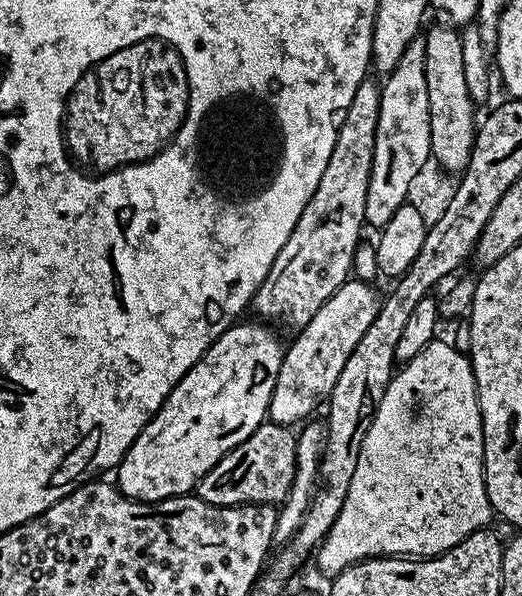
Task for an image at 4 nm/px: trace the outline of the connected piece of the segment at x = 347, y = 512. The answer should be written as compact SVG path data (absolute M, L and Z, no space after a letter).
M433 341L427 344L422 352L411 359L405 360L402 372L400 370L393 376L383 399L374 411L368 429L364 433L364 441L360 445L360 457L356 457L356 473L352 473L352 485L348 485L348 497L344 497L344 509L340 509L340 517L332 525L325 539L316 550L318 567L327 577L340 574L344 568L359 563L361 559L381 559L383 557L433 557L442 555L452 549L464 537L474 531L483 530L492 516L490 498L486 492L486 468L482 466L484 457L484 441L482 440L482 418L478 408L478 394L474 371L470 367L469 358L462 355L450 343Z

